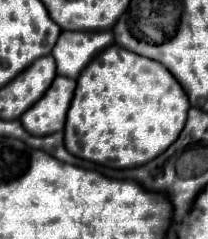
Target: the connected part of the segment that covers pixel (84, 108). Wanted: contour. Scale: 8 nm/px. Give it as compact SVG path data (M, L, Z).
M117 44L103 50L77 78L77 90L71 100L67 122L65 122L65 146L67 150L83 160L107 166L107 168L133 168L151 162L165 152L179 136L185 126L189 100L181 90L181 84L161 66L145 56L137 56Z

